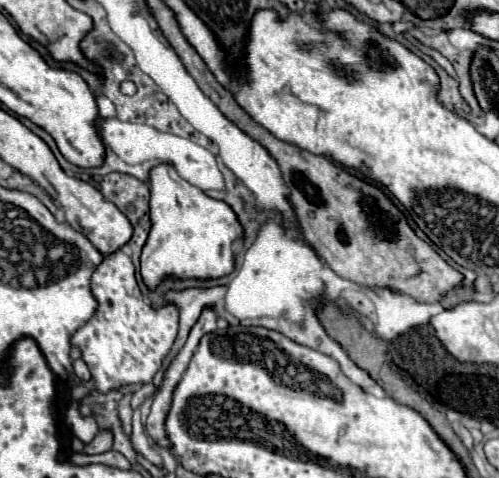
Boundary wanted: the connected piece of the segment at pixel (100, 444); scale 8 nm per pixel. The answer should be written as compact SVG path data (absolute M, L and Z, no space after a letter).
M103 430L89 444L81 444L81 440L75 438L71 444L71 450L81 452L81 454L101 454L101 452L111 450L111 446L113 446L113 436L111 436L111 432Z

